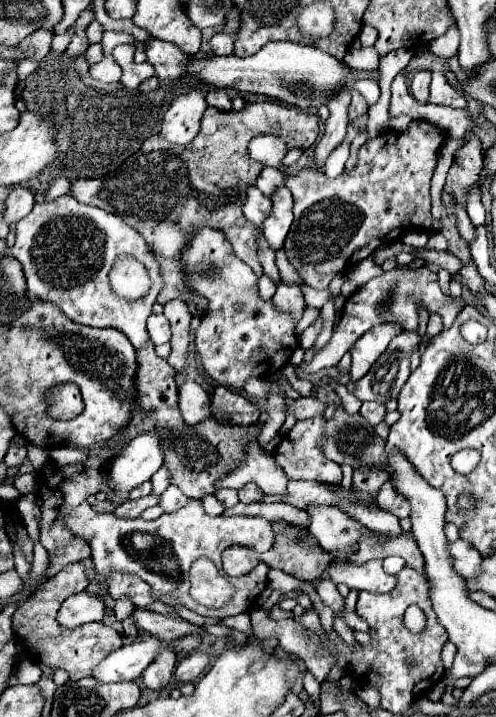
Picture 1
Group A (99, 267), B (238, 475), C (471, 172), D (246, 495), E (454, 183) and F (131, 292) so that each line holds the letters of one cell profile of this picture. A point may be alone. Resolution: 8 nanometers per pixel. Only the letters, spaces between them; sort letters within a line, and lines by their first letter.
A
B
C E
D
F

